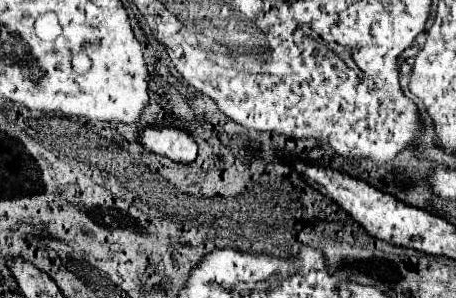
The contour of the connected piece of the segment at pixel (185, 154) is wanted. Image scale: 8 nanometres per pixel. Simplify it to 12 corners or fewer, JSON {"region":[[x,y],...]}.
{"region":[[146,126],[138,140],[146,152],[182,164],[194,162],[198,146],[190,132]]}

